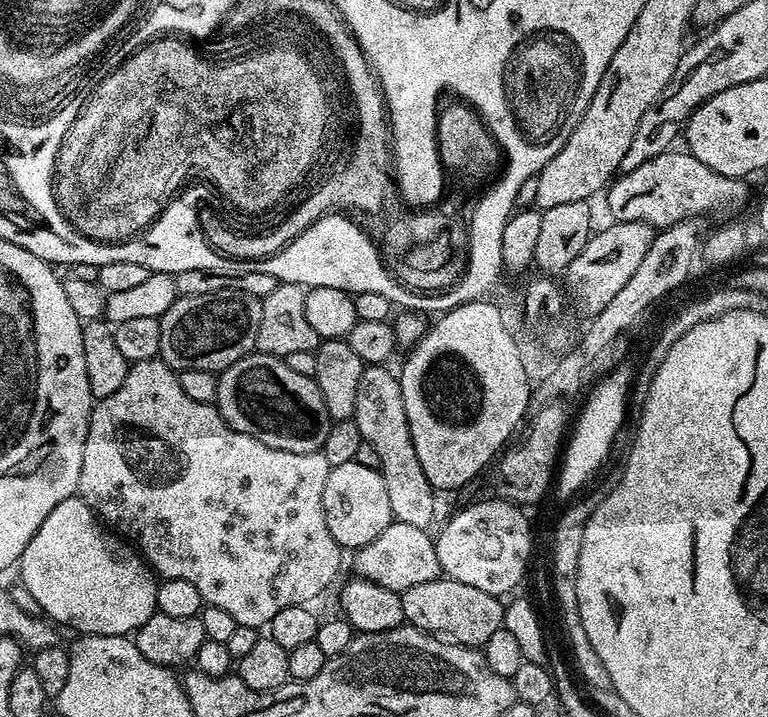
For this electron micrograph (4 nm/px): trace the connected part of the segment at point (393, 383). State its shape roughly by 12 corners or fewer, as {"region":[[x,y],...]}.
{"region":[[365,367],[352,419],[378,453],[393,521],[428,530],[438,492],[400,378]]}

